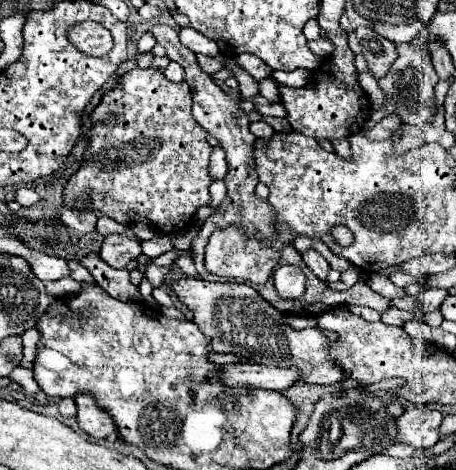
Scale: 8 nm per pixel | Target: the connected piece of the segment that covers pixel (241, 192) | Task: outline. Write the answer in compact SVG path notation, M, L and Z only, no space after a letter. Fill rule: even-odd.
M158 23L150 29L154 33L154 37L158 39L160 45L166 47L166 53L172 61L178 61L182 67L184 67L184 81L190 83L190 89L192 89L192 95L194 95L194 107L192 107L192 113L194 113L194 119L208 131L212 133L220 147L226 151L226 159L228 159L228 173L224 177L226 181L226 187L228 187L228 197L222 201L220 209L216 215L212 215L210 219L206 219L206 223L202 225L202 231L200 235L194 239L192 243L192 251L194 251L194 263L196 263L196 269L198 273L202 275L202 279L208 279L210 282L226 283L230 279L226 277L219 277L210 273L206 267L204 267L204 247L210 239L210 235L218 229L224 229L224 227L230 227L230 225L238 225L242 227L242 231L256 239L256 235L264 241L274 241L278 239L278 227L276 227L276 213L274 213L274 207L266 201L266 199L260 199L254 195L254 187L258 183L258 175L256 175L256 167L254 167L254 141L256 137L250 133L248 125L248 115L242 113L242 109L238 107L238 99L226 95L214 81L208 73L204 73L196 61L196 55L184 47L178 39L178 31L176 27L170 27L170 25L164 25L164 23Z

